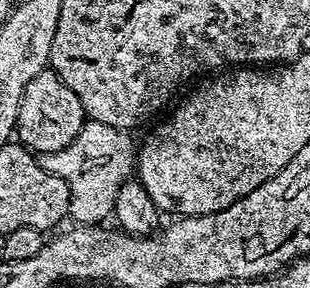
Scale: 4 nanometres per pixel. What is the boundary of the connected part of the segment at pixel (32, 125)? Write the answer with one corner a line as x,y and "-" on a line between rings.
46,67
23,91
23,99
19,103
19,119
16,136
20,144
34,154
63,151
79,135
86,123
85,109
79,103
75,91
67,87
67,83
59,80
52,68

